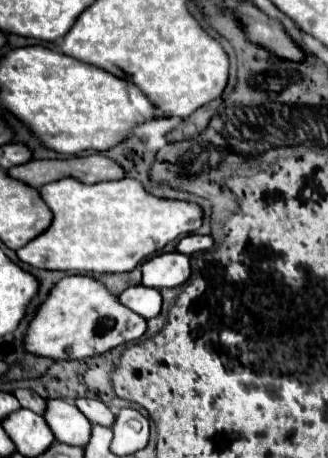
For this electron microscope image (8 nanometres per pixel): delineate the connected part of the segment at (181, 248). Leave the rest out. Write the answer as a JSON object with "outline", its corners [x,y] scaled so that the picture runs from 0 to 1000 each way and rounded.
{"outline":[[[570,513],[540,531],[534,548],[558,557],[588,557],[595,548],[625,548],[643,539],[649,539],[649,522],[637,513]]]}

